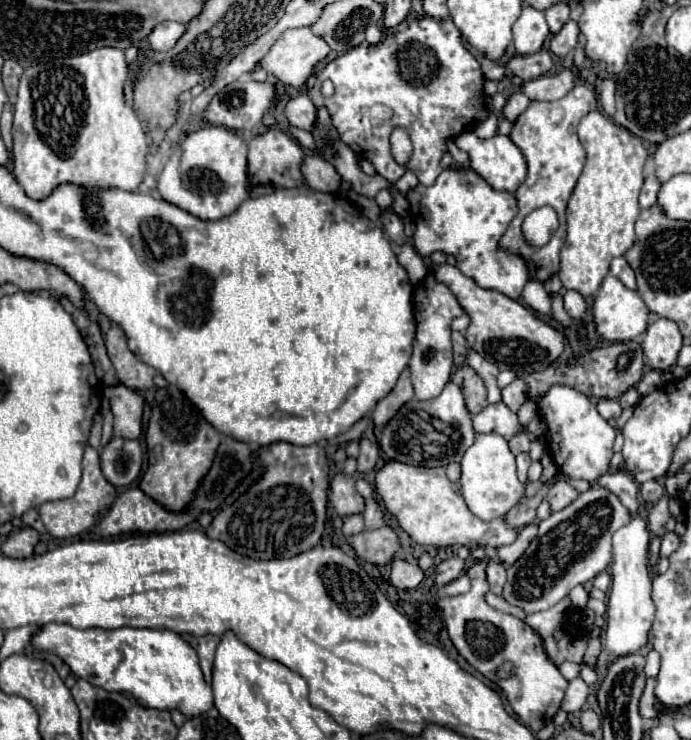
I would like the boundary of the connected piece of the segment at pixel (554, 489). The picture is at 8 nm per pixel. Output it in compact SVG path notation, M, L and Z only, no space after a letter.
M557 480L557 482L551 486L549 494L547 494L547 500L549 500L549 504L551 504L551 512L563 510L563 508L569 506L577 496L579 496L579 494L577 494L577 490L575 490L571 484L567 484L565 480Z

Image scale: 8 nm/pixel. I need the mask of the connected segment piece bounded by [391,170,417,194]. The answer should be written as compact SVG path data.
M407 170L407 172L397 180L397 182L393 182L393 184L391 184L391 188L393 188L393 190L397 190L397 192L401 192L401 194L405 194L405 192L407 192L407 190L411 190L415 184L417 184L415 174L413 174L411 170Z

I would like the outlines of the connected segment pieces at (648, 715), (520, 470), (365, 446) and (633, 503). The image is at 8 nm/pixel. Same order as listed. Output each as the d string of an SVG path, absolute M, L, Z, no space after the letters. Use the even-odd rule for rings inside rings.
M649 678L645 682L645 690L639 702L639 714L645 720L651 720L657 714L657 704L655 704L655 696L653 696L653 688L655 688L655 678Z
M519 454L517 456L517 474L519 474L519 480L525 484L527 482L527 470L531 466L531 458L529 454Z
M361 440L361 452L359 452L359 458L357 458L357 464L359 464L359 472L361 474L367 474L375 468L377 464L377 458L379 458L379 448L377 444L369 442L369 440Z
M617 472L617 474L603 474L603 478L597 480L599 486L611 490L613 494L617 494L621 498L621 502L631 510L637 512L639 510L639 484L635 482L633 476Z

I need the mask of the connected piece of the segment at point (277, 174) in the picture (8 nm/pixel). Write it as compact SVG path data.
M279 126L269 128L265 134L253 136L249 140L249 184L273 184L277 188L291 188L299 186L303 182L303 176L299 172L299 164L303 160L305 152L297 144L295 138L291 138L285 130Z

